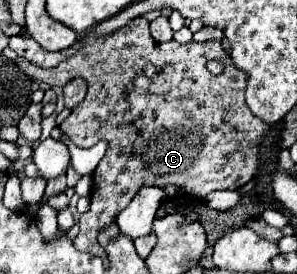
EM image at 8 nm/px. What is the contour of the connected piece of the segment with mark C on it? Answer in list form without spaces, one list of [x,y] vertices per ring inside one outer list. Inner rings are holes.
[[[140,16],[132,18],[126,26],[114,30],[112,34],[88,34],[84,38],[84,46],[54,68],[38,68],[36,64],[30,64],[22,58],[16,58],[16,62],[32,80],[40,80],[48,86],[62,86],[72,78],[84,78],[88,82],[84,104],[78,104],[72,114],[60,124],[60,130],[80,148],[90,148],[100,140],[108,142],[106,156],[94,170],[90,210],[84,212],[78,220],[80,234],[74,240],[74,246],[82,252],[100,258],[106,256],[104,248],[98,244],[98,230],[114,222],[114,216],[130,204],[130,200],[142,186],[178,184],[188,194],[206,198],[214,190],[236,190],[250,182],[258,172],[260,146],[264,134],[270,130],[270,124],[258,120],[246,106],[246,74],[240,68],[234,68],[230,54],[226,54],[222,44],[216,40],[190,44],[178,44],[176,40],[170,40],[160,44],[150,36],[148,20]],[[208,60],[222,62],[222,74],[214,76],[206,68]]]

